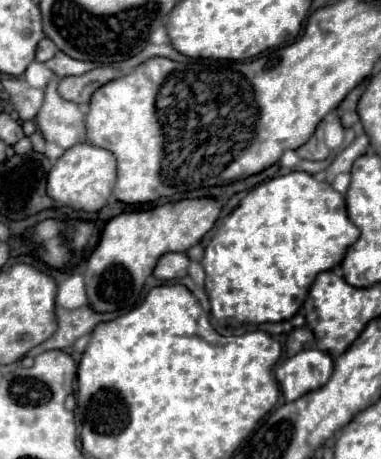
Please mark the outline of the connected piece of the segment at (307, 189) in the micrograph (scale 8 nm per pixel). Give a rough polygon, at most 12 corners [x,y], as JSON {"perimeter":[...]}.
{"perimeter":[[303,171],[253,187],[201,259],[227,327],[291,319],[359,229]]}

